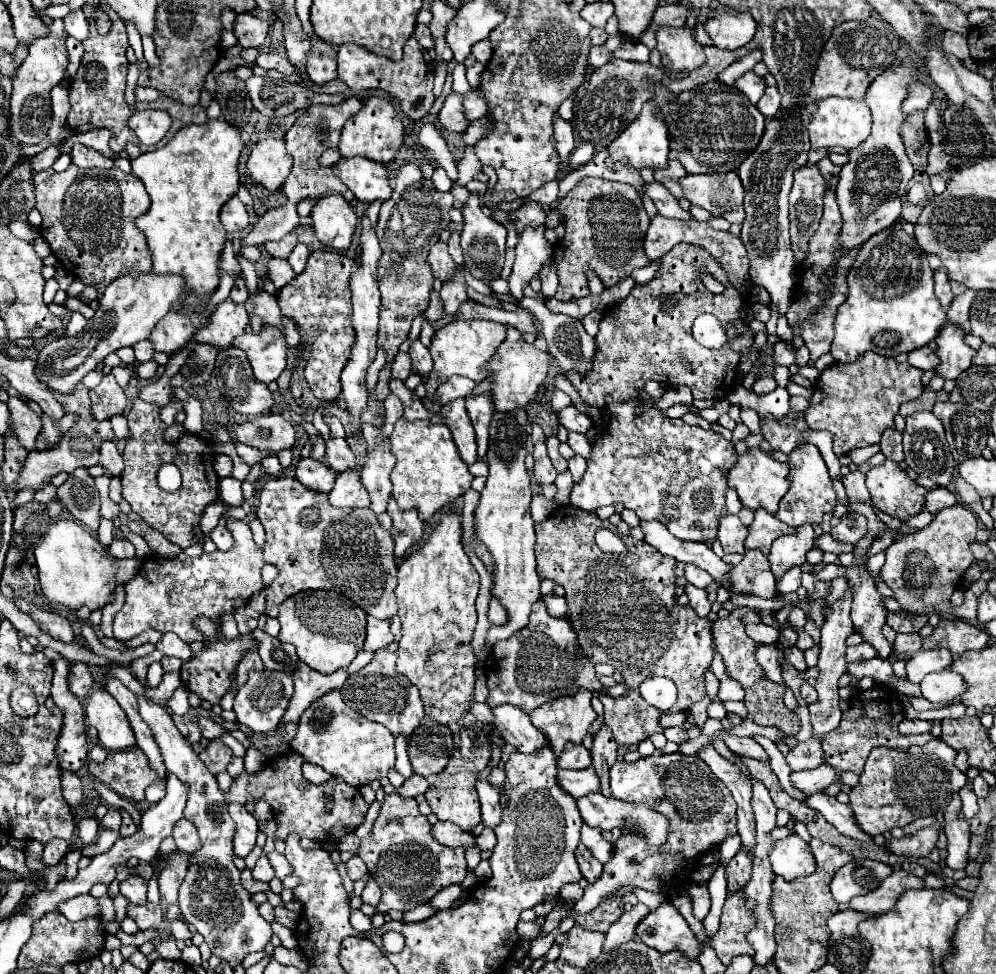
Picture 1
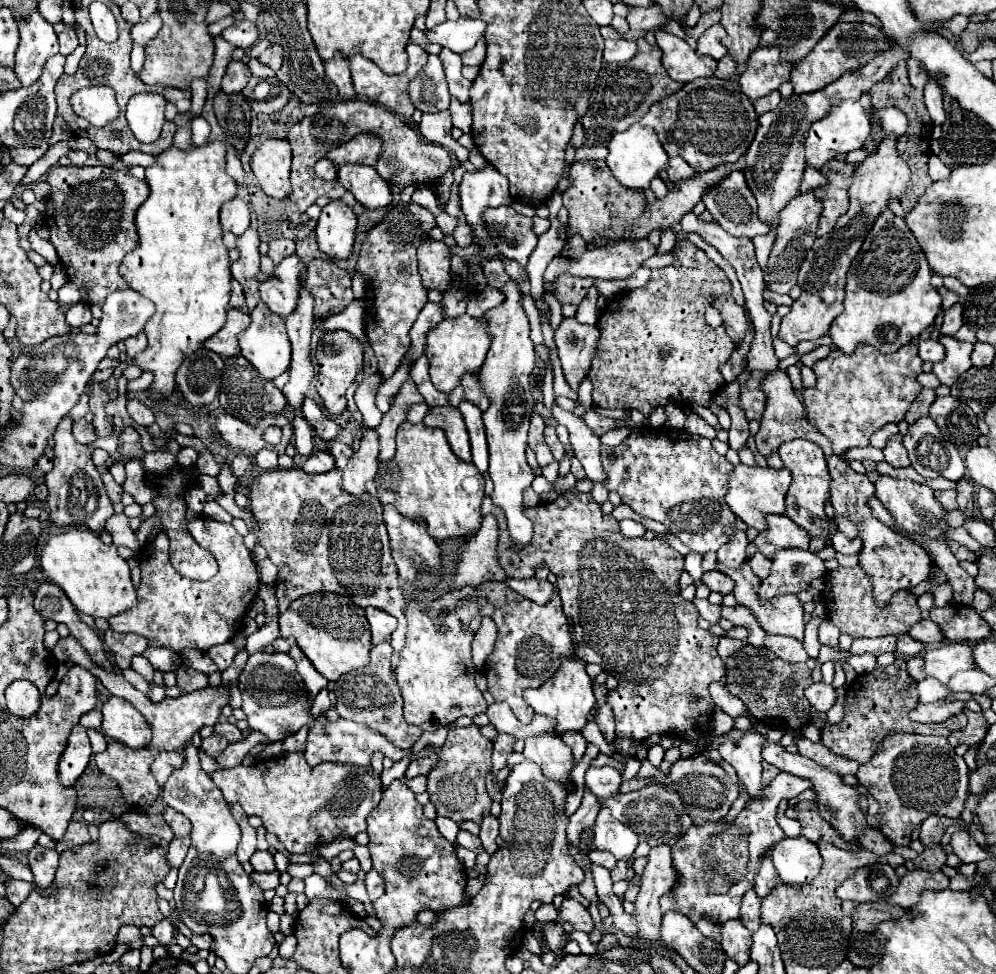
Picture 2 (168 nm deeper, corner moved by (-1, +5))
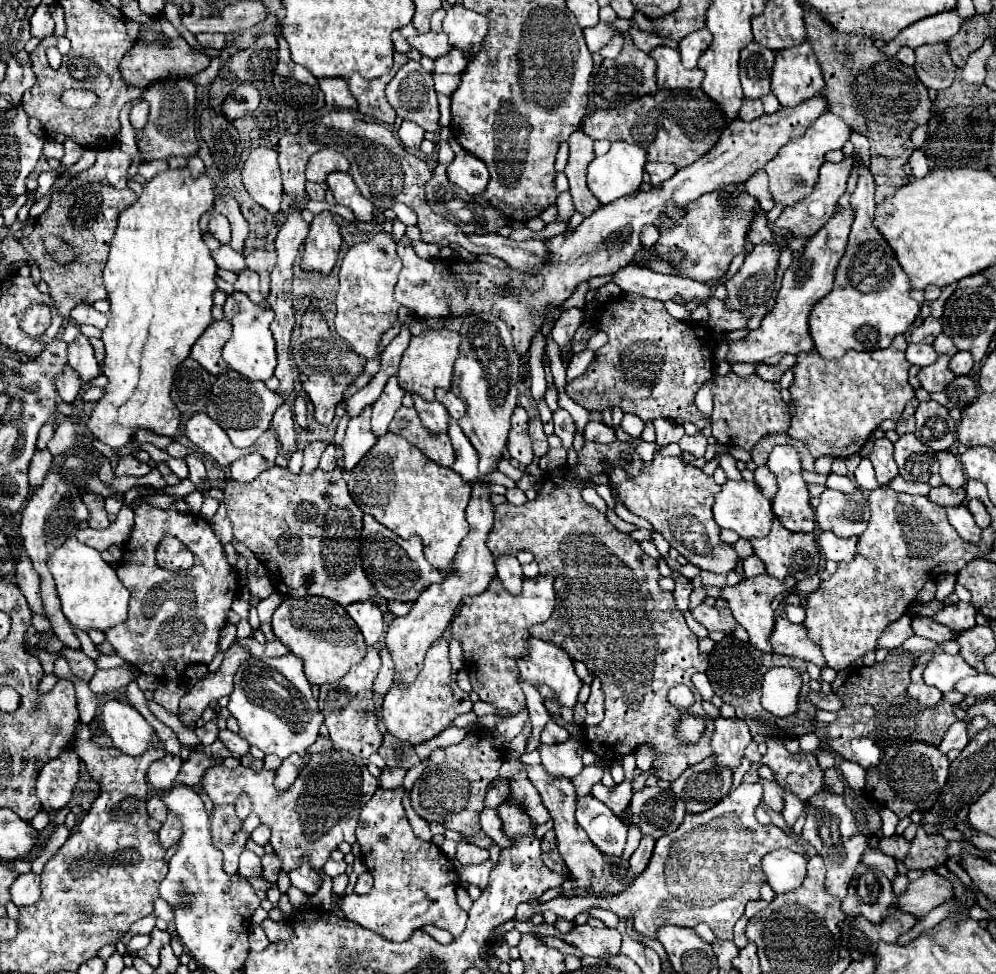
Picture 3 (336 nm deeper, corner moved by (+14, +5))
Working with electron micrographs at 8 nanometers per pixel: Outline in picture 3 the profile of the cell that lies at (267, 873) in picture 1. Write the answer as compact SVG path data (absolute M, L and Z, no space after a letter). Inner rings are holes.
M243 850L241 862L239 862L239 874L241 876L259 876L261 874L261 858L249 850Z

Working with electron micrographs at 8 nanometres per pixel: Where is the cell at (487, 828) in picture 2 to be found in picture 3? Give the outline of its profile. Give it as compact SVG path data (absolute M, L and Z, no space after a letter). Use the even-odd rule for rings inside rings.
M485 860L485 862L481 862L481 864L469 864L469 866L463 866L463 868L459 868L457 870L457 874L459 874L459 880L461 882L471 882L471 884L477 884L481 890L487 886L487 882L489 882L489 872L491 872L491 868L493 868L493 864L491 864L491 860Z

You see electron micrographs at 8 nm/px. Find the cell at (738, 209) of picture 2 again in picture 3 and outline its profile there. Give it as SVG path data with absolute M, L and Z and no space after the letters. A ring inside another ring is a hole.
M757 210L751 224L749 224L749 230L747 230L747 240L751 240L753 244L759 244L761 240L769 240L769 236L773 236L773 232L767 228L767 218L765 218L765 212L763 210Z

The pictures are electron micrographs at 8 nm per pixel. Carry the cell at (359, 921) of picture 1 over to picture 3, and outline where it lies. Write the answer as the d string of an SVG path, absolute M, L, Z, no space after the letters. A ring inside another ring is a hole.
M379 786L373 798L363 806L357 824L357 844L361 846L361 860L373 874L375 884L365 896L345 896L341 910L347 920L391 942L407 940L413 930L425 924L435 924L459 936L465 930L467 912L461 910L455 900L459 878L453 862L433 842L423 842L413 834L401 798L403 788L387 790Z

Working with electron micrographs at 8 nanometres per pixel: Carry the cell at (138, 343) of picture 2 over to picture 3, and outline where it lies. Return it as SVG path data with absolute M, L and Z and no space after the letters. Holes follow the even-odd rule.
M79 304L71 312L70 317L80 325L92 325L97 328L105 328L107 325L107 315L97 311L92 305Z

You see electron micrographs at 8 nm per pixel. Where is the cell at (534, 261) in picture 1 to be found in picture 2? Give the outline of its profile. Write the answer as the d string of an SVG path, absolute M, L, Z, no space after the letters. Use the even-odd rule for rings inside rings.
M518 282L506 284L504 304L488 310L484 318L488 324L488 334L492 336L492 344L478 376L480 376L480 384L484 384L484 392L488 392L488 400L492 398L490 408L482 414L488 448L490 448L488 474L494 482L494 492L490 498L496 506L500 506L506 512L510 538L514 540L516 548L522 548L532 540L532 532L534 532L532 522L524 516L522 492L534 480L534 472L526 462L524 448L528 438L528 422L534 408L534 398L530 392L530 374L534 370L536 352L530 340L530 324L522 308L522 292Z

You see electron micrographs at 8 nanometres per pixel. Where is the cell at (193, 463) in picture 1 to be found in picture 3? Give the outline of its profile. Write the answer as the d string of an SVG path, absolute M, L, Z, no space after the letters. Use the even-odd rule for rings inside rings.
M165 536L155 550L157 564L165 570L189 570L193 568L193 552L187 550L177 538Z

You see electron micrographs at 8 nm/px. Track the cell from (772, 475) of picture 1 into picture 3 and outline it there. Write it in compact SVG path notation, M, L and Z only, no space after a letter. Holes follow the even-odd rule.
M727 480L721 486L721 492L715 496L713 514L715 514L715 522L719 524L719 528L735 530L745 540L767 536L769 528L771 528L771 520L773 520L771 500L767 500L763 496L763 492L755 480L737 480L737 482Z

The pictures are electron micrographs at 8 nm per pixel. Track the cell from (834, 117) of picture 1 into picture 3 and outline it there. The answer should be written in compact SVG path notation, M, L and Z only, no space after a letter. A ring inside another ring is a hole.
M823 112L805 130L803 136L793 138L789 144L785 144L781 152L765 166L773 200L781 202L787 208L789 204L795 204L797 200L801 200L801 196L809 196L809 192L813 190L813 184L817 182L817 172L825 162L825 154L829 150L841 150L843 144L849 140L849 134L851 134L851 128L841 116L833 112Z

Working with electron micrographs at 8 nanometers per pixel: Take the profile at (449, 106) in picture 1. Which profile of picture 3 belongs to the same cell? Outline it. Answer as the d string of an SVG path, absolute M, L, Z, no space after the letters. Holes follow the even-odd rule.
M403 120L401 128L397 130L397 136L407 148L419 148L423 142L425 130L419 124L413 124L411 120Z

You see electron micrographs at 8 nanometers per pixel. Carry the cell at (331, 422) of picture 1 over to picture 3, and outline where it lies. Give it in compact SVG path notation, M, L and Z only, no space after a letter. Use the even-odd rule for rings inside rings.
M297 396L293 402L293 416L301 428L307 428L307 400Z

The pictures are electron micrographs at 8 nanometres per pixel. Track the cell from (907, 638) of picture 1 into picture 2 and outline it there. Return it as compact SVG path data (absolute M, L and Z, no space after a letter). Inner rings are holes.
M928 618L928 620L920 620L918 624L914 624L908 634L910 634L914 640L920 640L920 642L930 644L930 646L944 642L944 634L940 632L940 626L938 626L936 622L932 622L930 618Z

